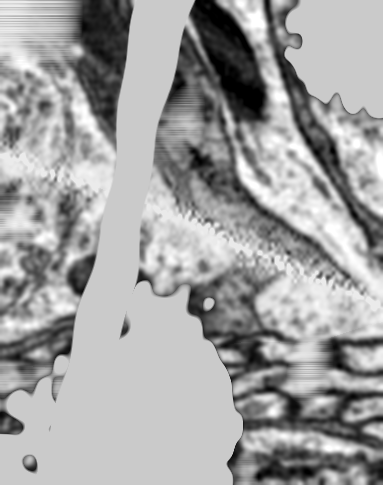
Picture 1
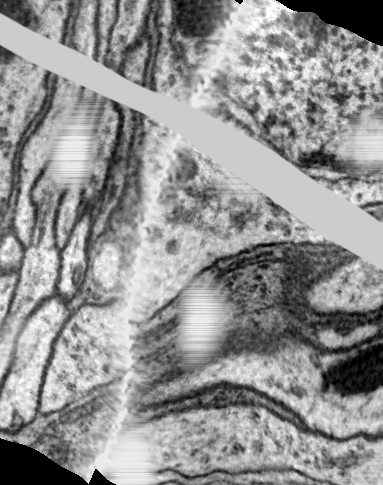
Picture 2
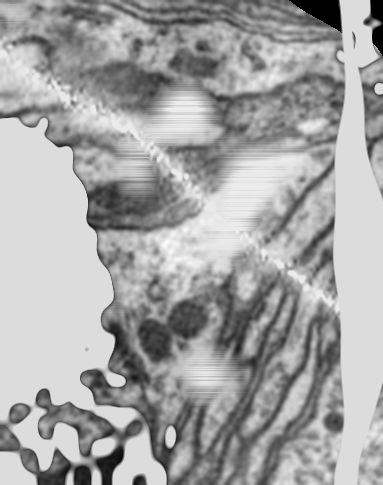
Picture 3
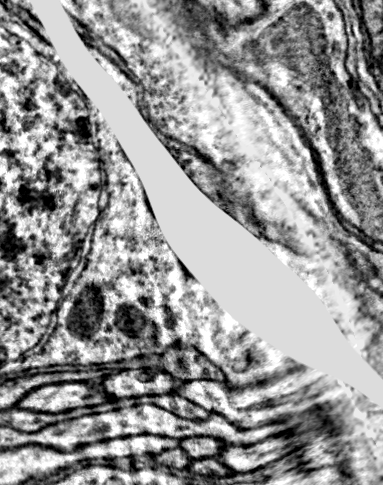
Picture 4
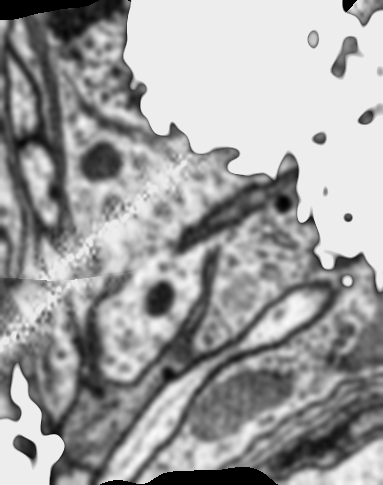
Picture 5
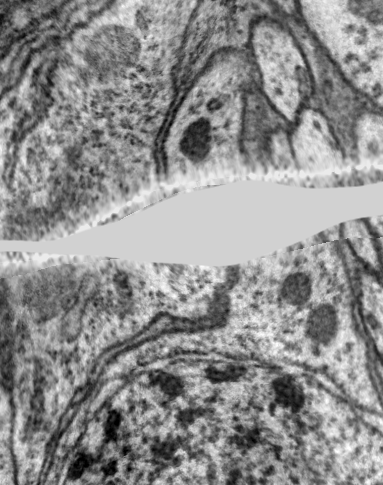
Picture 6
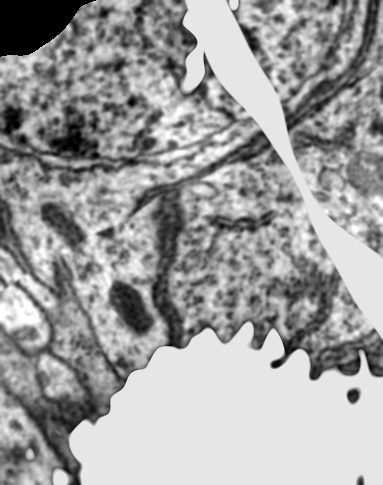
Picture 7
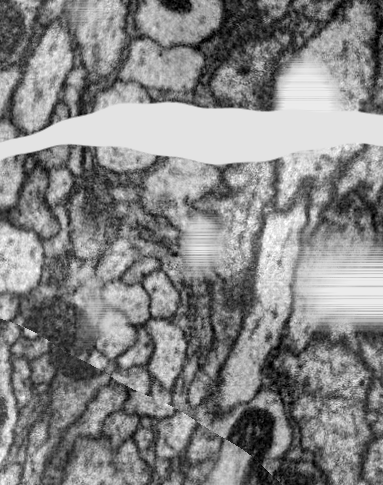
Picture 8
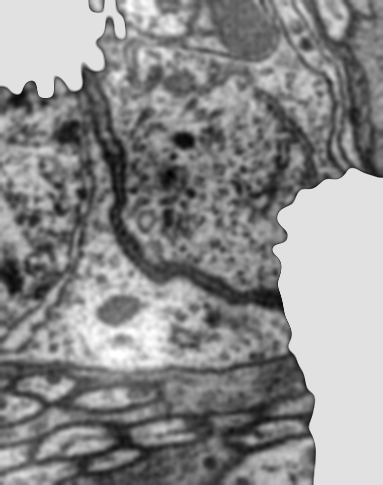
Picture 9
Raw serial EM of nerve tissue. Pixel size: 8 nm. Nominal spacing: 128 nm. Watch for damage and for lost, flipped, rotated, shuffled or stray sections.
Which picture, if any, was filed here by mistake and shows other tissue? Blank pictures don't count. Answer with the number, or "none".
8

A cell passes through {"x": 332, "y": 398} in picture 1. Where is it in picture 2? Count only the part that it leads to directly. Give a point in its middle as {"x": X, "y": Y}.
{"x": 9, "y": 253}

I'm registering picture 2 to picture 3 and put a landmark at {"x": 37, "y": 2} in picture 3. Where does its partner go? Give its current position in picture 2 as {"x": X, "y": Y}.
{"x": 352, "y": 471}

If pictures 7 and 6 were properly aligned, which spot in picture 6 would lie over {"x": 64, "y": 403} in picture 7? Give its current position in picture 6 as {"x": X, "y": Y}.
{"x": 291, "y": 72}

